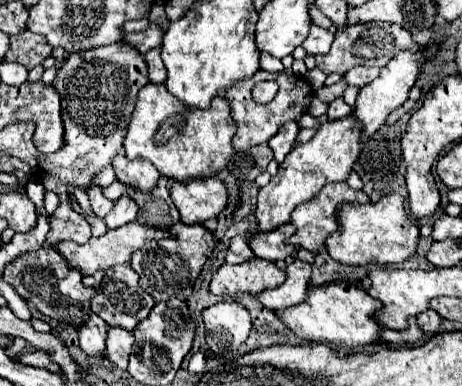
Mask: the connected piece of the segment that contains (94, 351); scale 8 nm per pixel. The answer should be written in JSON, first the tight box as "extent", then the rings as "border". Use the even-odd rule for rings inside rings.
{"extent":[78,312,106,356],"border":[[[88,312],[88,318],[84,322],[84,326],[78,326],[78,340],[80,340],[80,348],[88,354],[88,356],[102,356],[106,350],[106,322],[96,316],[94,312]]]}

